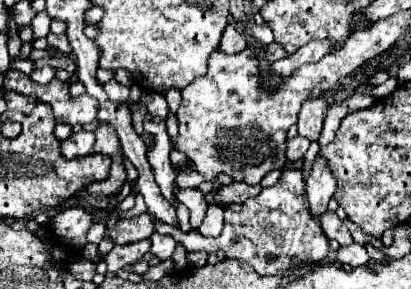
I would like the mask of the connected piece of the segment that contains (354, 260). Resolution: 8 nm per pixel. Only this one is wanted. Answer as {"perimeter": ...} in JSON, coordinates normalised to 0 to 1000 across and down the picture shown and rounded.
{"perimeter":[[[861,837],[856,851],[827,858],[822,865],[822,907],[827,913],[852,913],[852,920],[881,920],[900,900],[895,872],[891,872],[891,844]]]}

